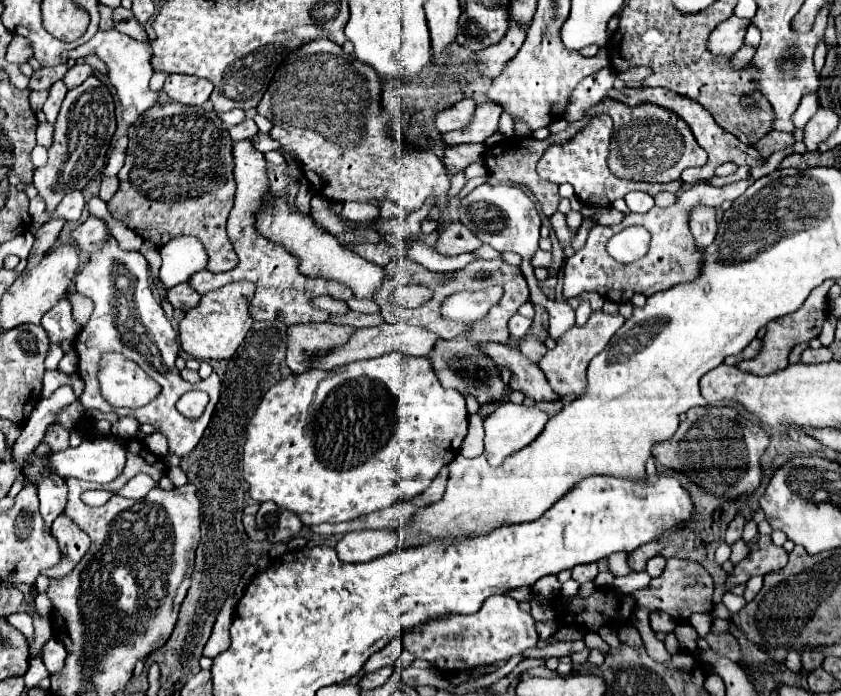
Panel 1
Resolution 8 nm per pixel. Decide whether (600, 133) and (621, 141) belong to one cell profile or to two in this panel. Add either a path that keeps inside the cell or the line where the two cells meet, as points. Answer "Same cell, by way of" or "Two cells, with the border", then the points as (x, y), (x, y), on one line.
Two cells, with the border (590, 119), (598, 113), (606, 113), (613, 121), (613, 133), (607, 164), (610, 171), (616, 177), (631, 182), (651, 184), (671, 183), (681, 178)

